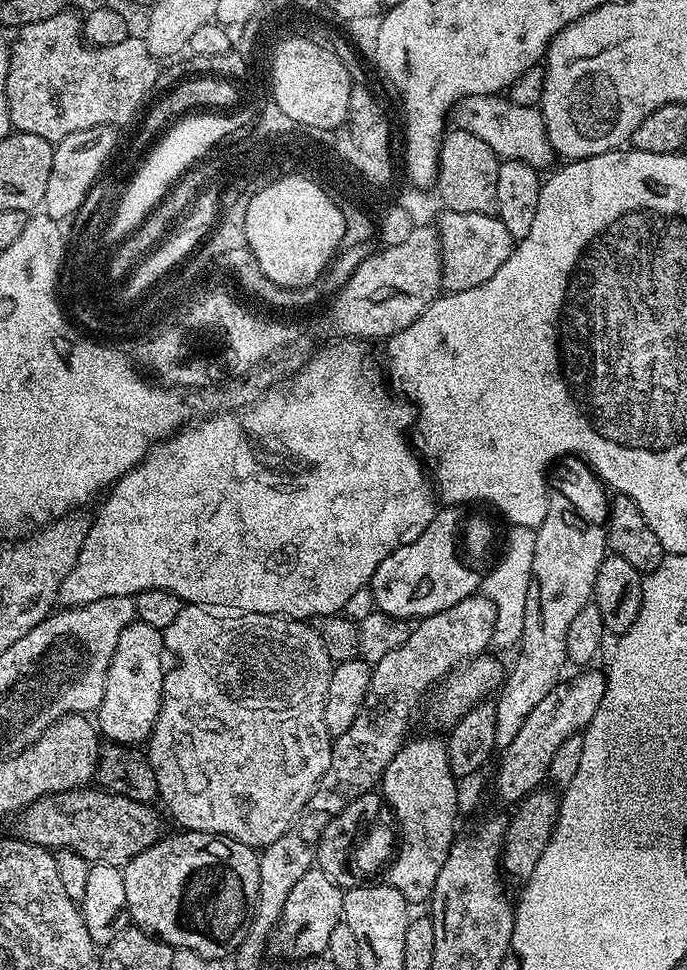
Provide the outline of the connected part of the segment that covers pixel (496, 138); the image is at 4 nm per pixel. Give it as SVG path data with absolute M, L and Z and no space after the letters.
M507 95L464 96L454 105L455 127L482 138L490 150L499 156L501 161L517 160L526 162L526 166L537 170L551 169L552 160L557 159L552 149L550 138L546 134L546 122L542 118L539 107L516 105Z

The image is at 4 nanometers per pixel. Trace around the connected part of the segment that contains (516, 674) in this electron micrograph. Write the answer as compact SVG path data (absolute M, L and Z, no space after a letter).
M555 494L547 497L544 517L535 534L526 626L522 626L516 661L507 669L494 700L494 742L500 750L514 742L534 706L538 706L565 675L564 664L569 663L566 634L570 634L570 622L574 622L582 606L592 603L594 578L598 578L598 566L602 566L606 555L605 529L599 524L588 524L566 498Z

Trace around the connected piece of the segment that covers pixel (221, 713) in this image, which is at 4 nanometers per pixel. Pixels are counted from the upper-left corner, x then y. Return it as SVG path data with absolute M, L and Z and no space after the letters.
M184 604L178 610L178 618L163 628L164 646L176 655L176 665L164 673L164 694L160 698L158 718L152 727L152 735L146 741L146 759L154 770L156 791L159 799L164 799L166 807L172 811L181 829L190 832L209 832L215 836L229 836L246 846L262 850L274 838L282 838L296 815L306 806L314 794L326 766L330 766L333 737L328 735L324 721L324 703L330 686L334 661L324 648L321 633L311 623L270 614L238 612L235 608L214 606L213 604Z

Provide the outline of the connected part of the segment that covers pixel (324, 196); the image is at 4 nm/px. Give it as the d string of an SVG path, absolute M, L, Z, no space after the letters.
M280 180L276 188L260 191L246 213L246 235L260 256L262 274L288 288L308 287L328 271L344 244L345 221L341 205L331 200L328 188L312 188L305 180Z

